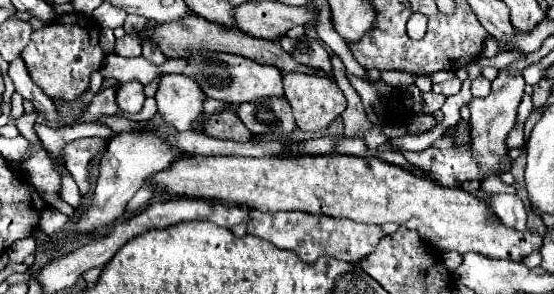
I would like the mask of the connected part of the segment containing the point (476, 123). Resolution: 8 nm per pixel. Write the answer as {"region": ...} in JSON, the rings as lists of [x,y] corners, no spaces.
{"region":[[[498,70],[496,80],[492,82],[492,92],[486,98],[472,98],[470,100],[470,124],[472,124],[472,150],[474,154],[478,154],[478,158],[482,158],[482,166],[494,166],[494,158],[504,158],[506,156],[506,148],[504,148],[504,140],[506,134],[514,128],[516,124],[516,110],[518,104],[524,96],[524,78],[522,74],[510,74],[508,70]]]}

